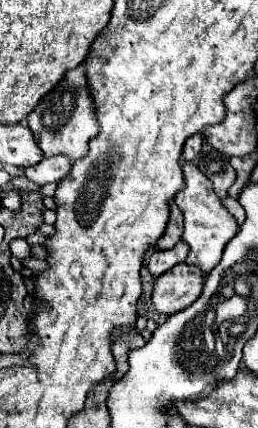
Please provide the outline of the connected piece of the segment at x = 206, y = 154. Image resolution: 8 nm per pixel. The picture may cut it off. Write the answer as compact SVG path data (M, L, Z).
M204 145L200 155L194 159L194 165L214 183L214 191L220 199L228 197L228 189L236 179L236 171L232 169L228 155L214 151L210 145Z

